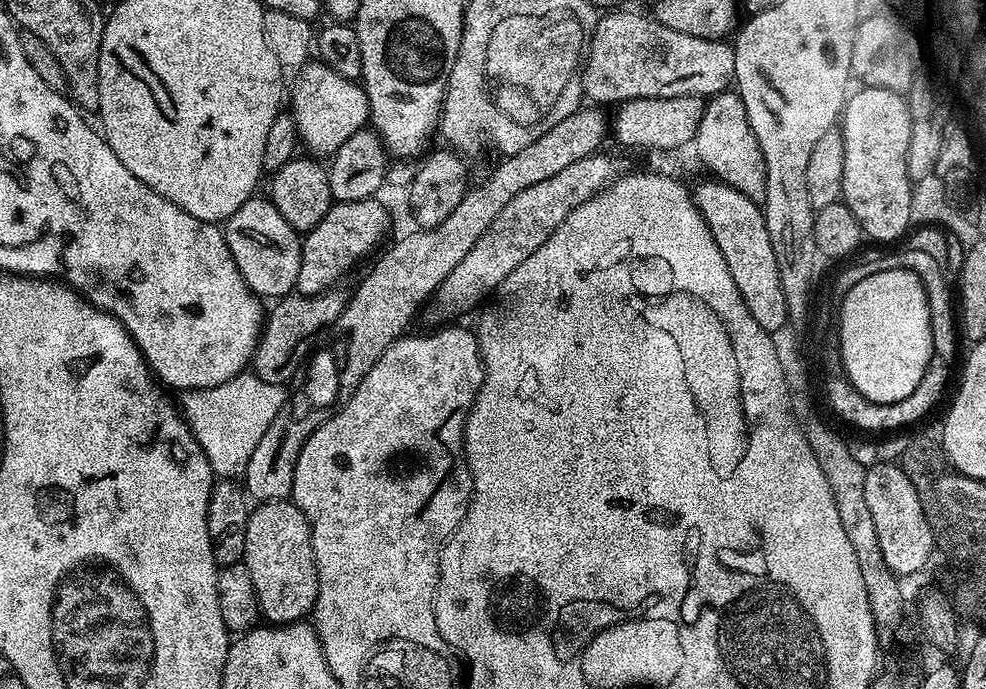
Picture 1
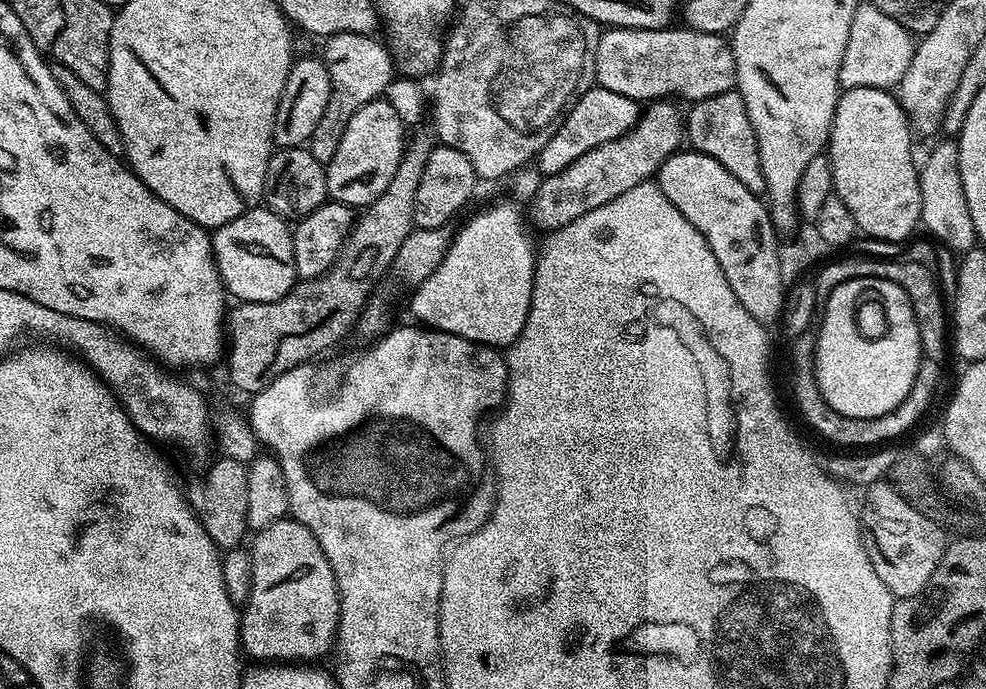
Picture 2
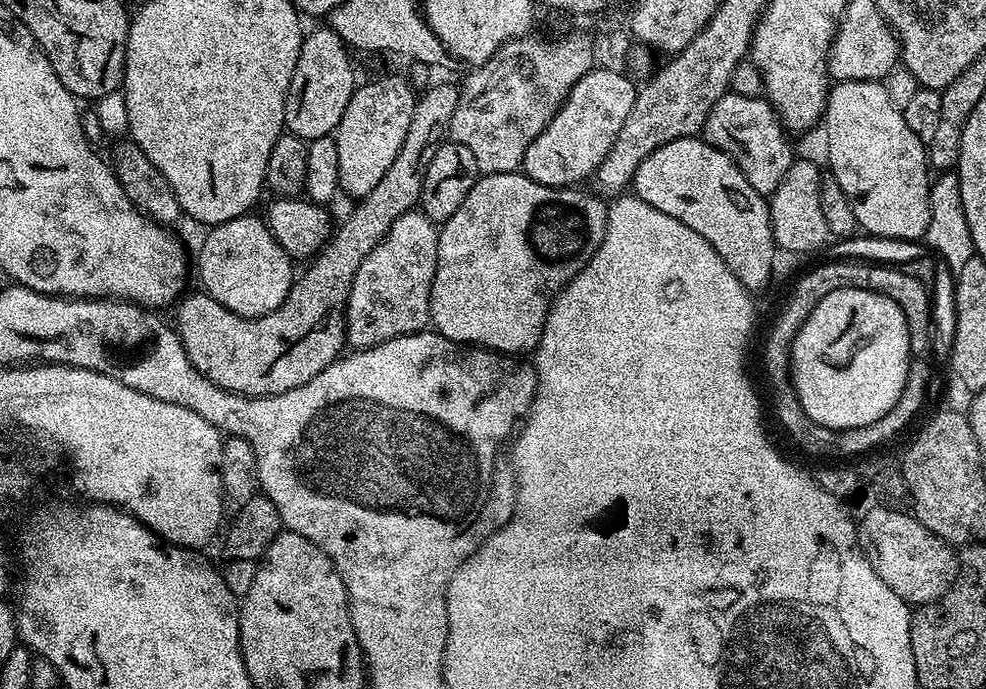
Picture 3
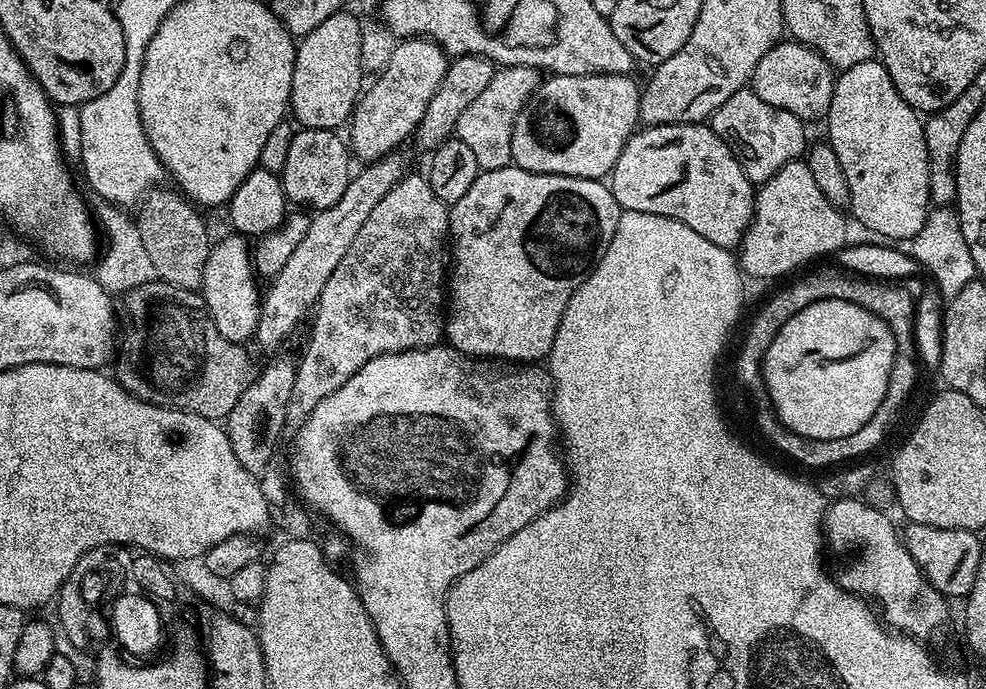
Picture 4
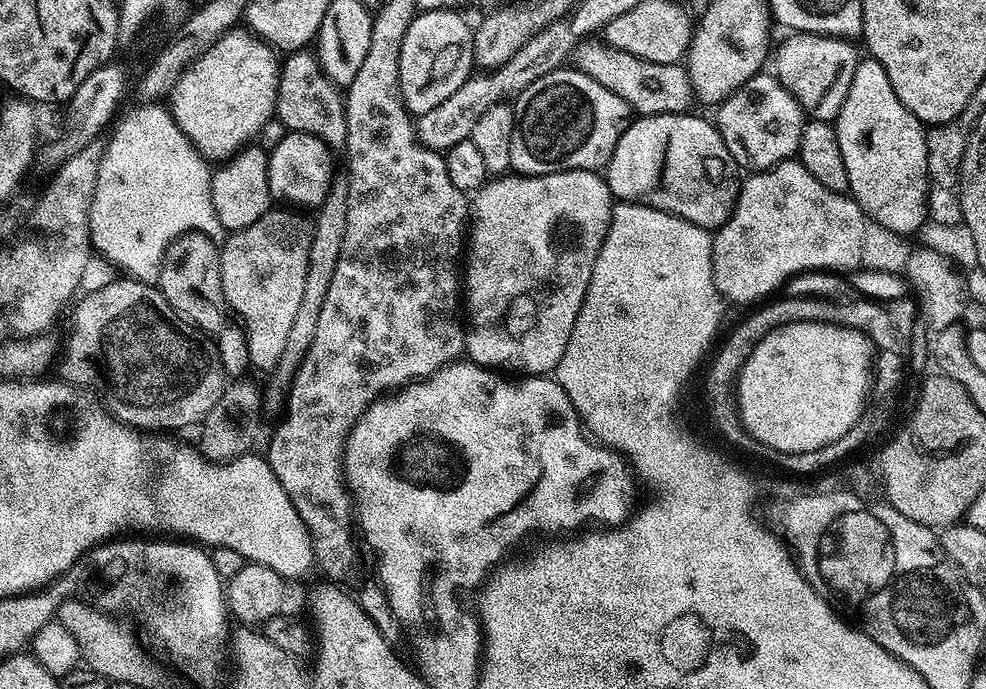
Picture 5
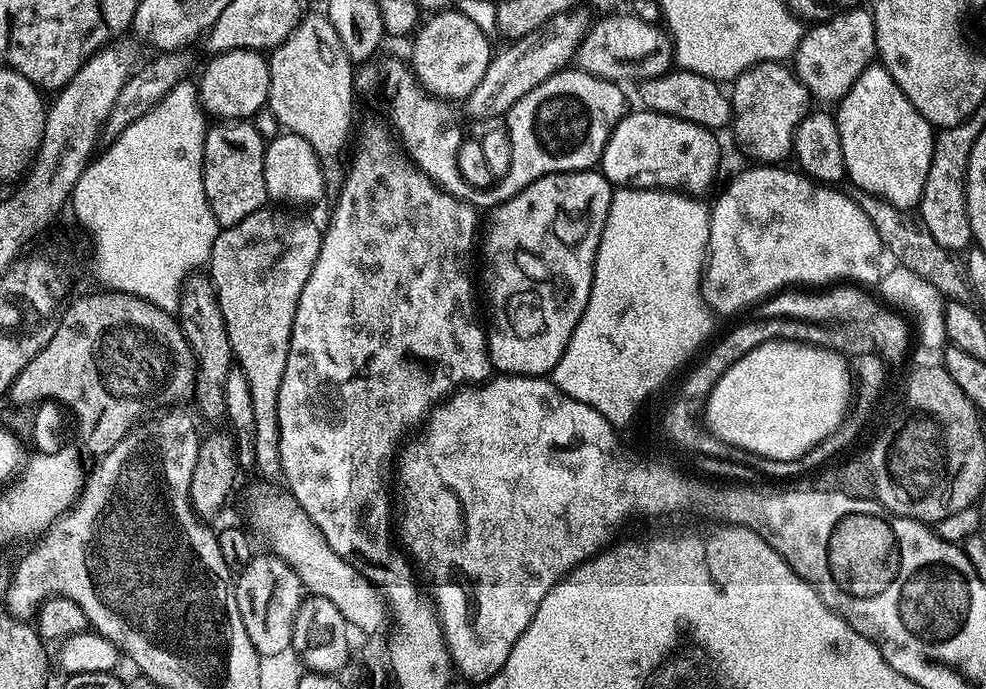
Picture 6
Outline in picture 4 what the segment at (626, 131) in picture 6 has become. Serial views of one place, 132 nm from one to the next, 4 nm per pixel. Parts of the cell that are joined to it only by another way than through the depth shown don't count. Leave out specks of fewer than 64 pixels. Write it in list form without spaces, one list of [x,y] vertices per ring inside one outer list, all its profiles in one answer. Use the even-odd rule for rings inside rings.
[[[704,122],[644,126],[633,132],[611,170],[610,187],[624,212],[675,218],[690,226],[690,230],[698,230],[702,238],[710,238],[714,246],[729,250],[739,249],[744,243],[744,235],[752,221],[752,207],[756,205],[754,185],[746,178],[738,158],[734,158],[730,146],[726,146],[726,142],[722,142],[722,138],[718,138],[712,127]]]

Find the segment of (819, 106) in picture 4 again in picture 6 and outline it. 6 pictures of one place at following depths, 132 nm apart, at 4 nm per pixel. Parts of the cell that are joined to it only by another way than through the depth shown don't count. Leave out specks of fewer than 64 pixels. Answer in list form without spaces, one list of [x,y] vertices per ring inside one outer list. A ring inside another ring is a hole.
[[[857,6],[838,13],[827,22],[813,23],[805,31],[796,47],[794,71],[813,101],[838,102],[850,86],[854,86],[858,74],[862,74],[862,70],[866,70],[876,59],[876,35],[871,11],[867,7]]]

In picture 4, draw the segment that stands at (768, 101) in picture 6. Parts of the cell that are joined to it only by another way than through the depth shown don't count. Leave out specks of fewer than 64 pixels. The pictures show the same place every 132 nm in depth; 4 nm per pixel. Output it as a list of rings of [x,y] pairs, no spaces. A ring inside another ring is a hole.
[[[751,87],[730,94],[730,98],[726,98],[726,102],[722,102],[722,106],[712,113],[710,127],[714,134],[718,134],[718,138],[722,138],[722,142],[726,142],[726,146],[730,146],[746,178],[756,186],[774,178],[774,174],[778,174],[786,162],[801,159],[806,152],[805,121],[786,110],[770,106],[770,102],[762,102],[762,98],[758,98]]]

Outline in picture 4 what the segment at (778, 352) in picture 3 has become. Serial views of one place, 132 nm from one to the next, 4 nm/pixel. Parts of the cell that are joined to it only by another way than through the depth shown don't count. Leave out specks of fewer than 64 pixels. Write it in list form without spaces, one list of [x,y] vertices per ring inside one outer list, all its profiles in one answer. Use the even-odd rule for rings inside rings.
[[[843,271],[838,276],[820,276],[820,280],[808,280],[801,275],[793,284],[786,285],[784,292],[778,293],[773,300],[768,300],[761,306],[760,313],[753,318],[752,325],[749,326],[748,333],[744,336],[744,345],[741,346],[740,353],[736,356],[736,376],[740,379],[741,386],[748,391],[747,395],[750,400],[760,400],[760,407],[754,410],[754,417],[756,417],[756,424],[760,427],[761,434],[782,455],[797,460],[805,469],[809,469],[812,464],[825,464],[832,460],[844,459],[844,456],[855,455],[876,444],[883,435],[884,428],[887,427],[888,419],[894,415],[900,400],[903,400],[912,386],[913,368],[912,364],[909,364],[909,357],[897,355],[894,366],[890,370],[890,382],[886,386],[886,394],[881,402],[884,408],[878,408],[870,418],[870,422],[866,422],[866,426],[862,426],[862,430],[858,430],[846,438],[815,440],[799,436],[791,432],[777,418],[776,413],[772,410],[772,399],[768,397],[768,391],[764,389],[762,365],[766,350],[770,346],[770,342],[774,342],[774,334],[778,334],[780,327],[786,322],[790,322],[790,318],[794,318],[794,314],[798,314],[798,310],[806,310],[806,306],[819,300],[832,300],[832,292],[836,292],[836,288],[860,288],[860,292],[864,292],[864,288],[878,288],[878,279],[861,278],[859,275],[845,274]]]

